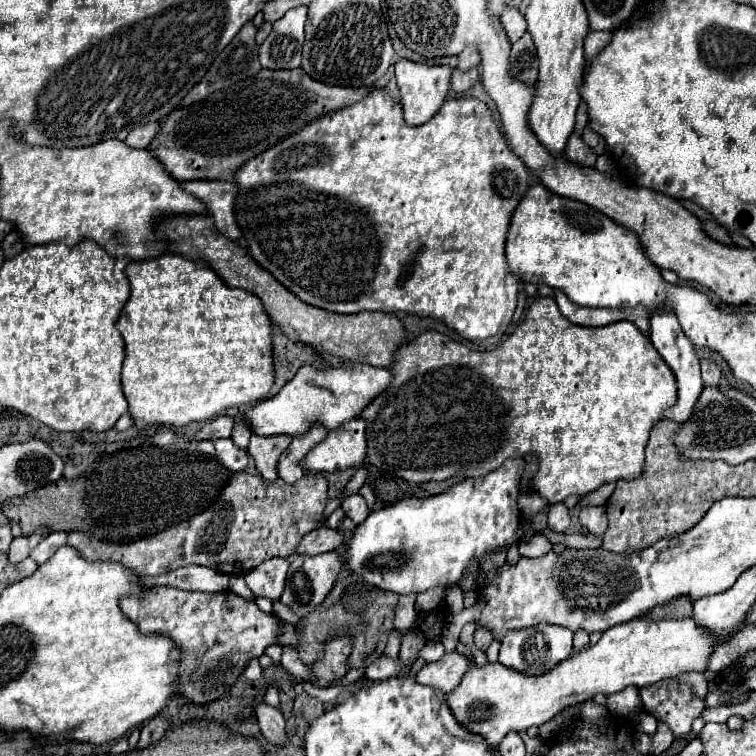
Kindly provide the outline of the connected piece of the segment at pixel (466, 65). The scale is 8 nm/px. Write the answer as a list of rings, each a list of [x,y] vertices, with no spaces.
[[[467,46],[465,48],[465,52],[461,52],[461,56],[459,56],[459,68],[461,70],[469,70],[469,68],[473,68],[473,66],[477,66],[481,62],[481,56],[479,56],[479,48],[475,48],[475,46]]]

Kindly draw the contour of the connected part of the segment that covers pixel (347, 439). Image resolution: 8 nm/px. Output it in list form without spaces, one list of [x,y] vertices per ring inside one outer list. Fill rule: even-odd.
[[[345,420],[339,430],[329,430],[327,438],[317,444],[303,460],[305,470],[341,472],[365,460],[365,420]]]

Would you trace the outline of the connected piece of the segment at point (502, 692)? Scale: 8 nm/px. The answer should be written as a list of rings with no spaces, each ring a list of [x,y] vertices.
[[[693,616],[631,620],[629,624],[609,628],[595,646],[575,652],[565,664],[557,664],[557,668],[545,676],[517,676],[517,672],[501,668],[499,662],[473,666],[463,676],[461,684],[451,694],[445,694],[445,702],[463,728],[483,736],[485,742],[495,748],[505,734],[541,726],[563,708],[593,698],[599,692],[607,696],[621,692],[627,686],[643,688],[683,672],[705,672],[715,648],[729,642],[733,636],[735,634],[731,632],[729,636],[719,638],[697,624]]]

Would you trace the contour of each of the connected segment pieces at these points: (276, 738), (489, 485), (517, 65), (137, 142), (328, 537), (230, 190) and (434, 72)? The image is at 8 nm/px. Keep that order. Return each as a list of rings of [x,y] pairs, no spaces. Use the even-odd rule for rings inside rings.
[[[261,702],[255,710],[261,734],[267,742],[271,742],[273,746],[283,746],[287,736],[285,736],[285,720],[283,714],[279,712],[279,708],[267,706],[265,702]]]
[[[507,460],[501,468],[493,470],[483,478],[467,478],[465,482],[455,484],[447,492],[429,498],[407,498],[397,504],[373,510],[365,522],[361,522],[351,540],[345,544],[343,564],[361,576],[367,584],[391,590],[395,594],[421,594],[433,586],[457,586],[461,582],[463,570],[471,558],[479,560],[489,550],[497,550],[503,544],[513,544],[517,540],[519,528],[519,480],[523,474],[523,460]]]
[[[525,32],[513,46],[511,46],[511,56],[509,56],[509,74],[523,82],[523,84],[535,84],[537,80],[537,54],[533,48],[531,36]]]
[[[143,124],[133,128],[133,132],[129,132],[129,136],[125,138],[125,144],[129,148],[147,148],[149,142],[157,136],[159,132],[159,124]]]
[[[319,526],[317,530],[309,532],[301,544],[295,548],[297,554],[309,554],[309,556],[315,556],[315,554],[323,554],[323,552],[331,552],[335,550],[337,546],[341,546],[345,542],[345,538],[337,532],[337,530],[331,530],[327,526]]]
[[[189,180],[181,182],[181,188],[207,206],[217,230],[223,236],[229,236],[231,240],[241,238],[241,230],[237,228],[233,218],[233,196],[237,194],[237,186],[233,182],[229,184],[227,180]]]
[[[399,58],[395,62],[395,76],[401,92],[401,104],[405,110],[405,122],[409,126],[421,126],[425,124],[445,102],[447,90],[449,90],[449,76],[451,66],[429,66],[429,64],[417,64],[407,58]]]

